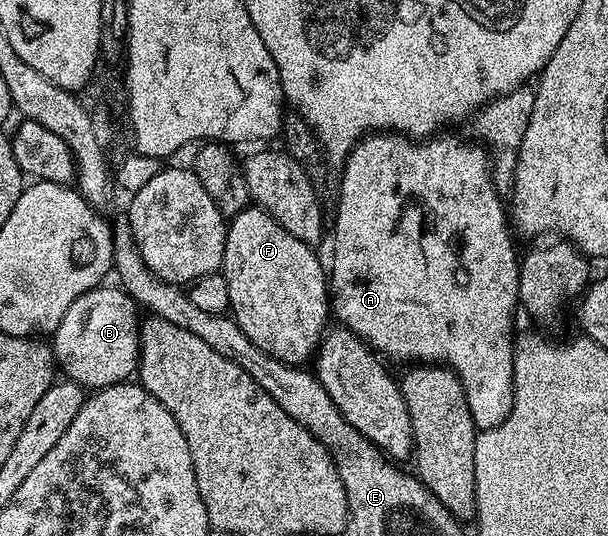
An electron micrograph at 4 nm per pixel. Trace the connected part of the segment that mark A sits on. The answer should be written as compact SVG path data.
M371 133L359 140L347 155L345 166L342 168L343 180L339 183L339 208L335 211L335 252L331 255L331 263L329 259L329 303L333 308L335 315L342 326L347 327L354 333L357 338L362 339L371 350L378 353L384 360L396 359L402 365L442 365L452 368L459 379L463 382L463 388L467 391L467 400L469 401L469 409L473 413L473 421L479 431L488 431L497 425L501 425L509 417L509 413L513 409L514 397L514 342L513 332L511 333L511 310L517 307L519 303L519 264L520 256L515 256L515 243L512 228L509 226L509 215L505 210L504 200L495 190L494 181L492 179L492 160L489 158L489 151L486 146L480 145L478 142L466 143L463 139L458 139L455 135L447 135L448 133L439 133L434 137L428 137L422 141L412 141L406 135L398 133Z

